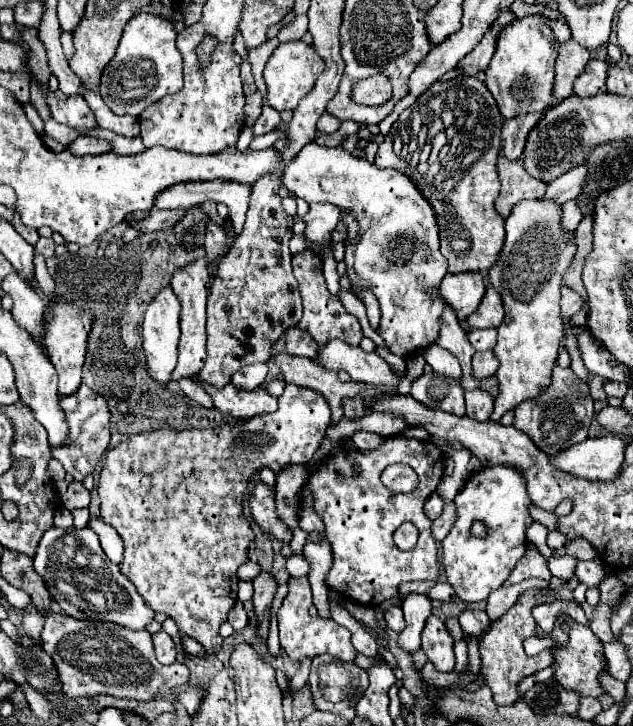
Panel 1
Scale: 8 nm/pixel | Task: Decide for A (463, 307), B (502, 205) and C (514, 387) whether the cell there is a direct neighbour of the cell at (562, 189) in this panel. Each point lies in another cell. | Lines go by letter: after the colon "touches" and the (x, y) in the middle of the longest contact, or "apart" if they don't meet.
A: apart
B: touches (545, 191)
C: touches (552, 201)

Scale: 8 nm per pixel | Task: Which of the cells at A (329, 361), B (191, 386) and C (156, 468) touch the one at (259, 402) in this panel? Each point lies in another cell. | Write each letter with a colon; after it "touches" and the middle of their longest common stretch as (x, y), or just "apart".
A: apart
B: touches (209, 396)
C: touches (259, 415)

